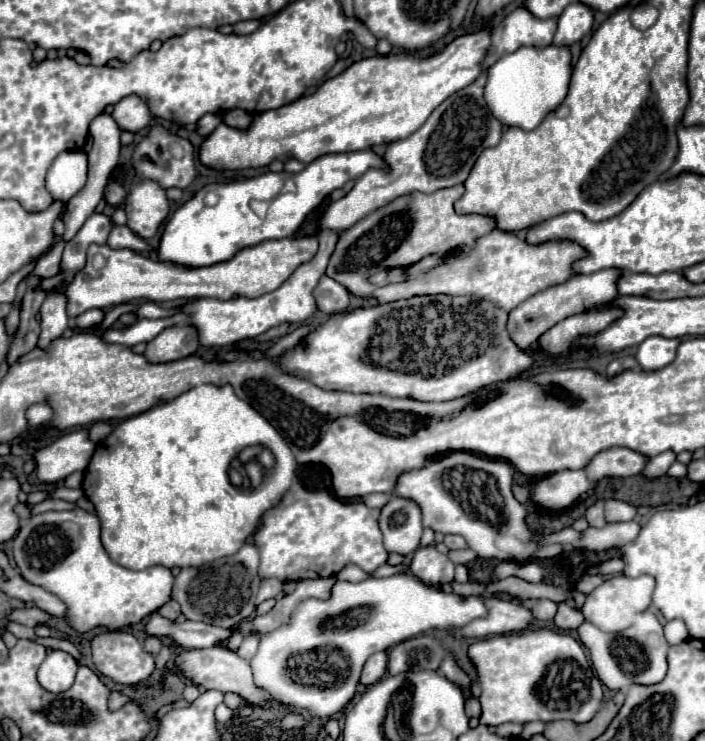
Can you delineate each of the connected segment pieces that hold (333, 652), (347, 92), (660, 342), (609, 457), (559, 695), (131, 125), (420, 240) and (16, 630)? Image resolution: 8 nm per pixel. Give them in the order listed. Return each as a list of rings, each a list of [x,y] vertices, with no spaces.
[[[396,573],[396,575],[390,575],[390,577],[384,577],[384,579],[376,579],[376,577],[368,577],[360,583],[348,583],[348,581],[336,581],[330,589],[330,597],[326,601],[322,599],[306,599],[302,601],[302,605],[296,607],[296,611],[292,613],[292,621],[272,633],[268,633],[266,637],[260,639],[260,647],[258,647],[258,653],[254,655],[254,659],[250,661],[252,665],[252,671],[254,671],[254,683],[262,689],[266,689],[274,699],[278,699],[280,703],[284,705],[294,705],[296,709],[300,711],[308,711],[312,713],[314,717],[330,717],[338,711],[342,711],[346,707],[346,703],[354,697],[356,693],[356,685],[358,685],[358,679],[360,679],[360,671],[366,663],[366,659],[378,651],[388,651],[390,647],[410,639],[410,637],[416,637],[416,635],[422,635],[426,631],[432,631],[432,629],[454,629],[454,627],[464,627],[468,625],[470,621],[478,619],[478,617],[486,617],[486,603],[482,599],[482,595],[456,595],[456,593],[444,593],[442,589],[434,587],[434,585],[426,585],[424,581],[418,581],[418,577],[414,577],[412,573]]]
[[[482,27],[474,33],[466,33],[450,41],[444,51],[438,51],[428,57],[418,57],[408,51],[400,51],[394,55],[374,55],[352,63],[340,75],[326,79],[312,95],[300,97],[294,103],[282,105],[278,109],[262,111],[252,117],[252,123],[246,129],[228,127],[220,123],[200,145],[198,157],[200,163],[210,169],[248,169],[248,167],[266,167],[274,159],[298,159],[302,163],[310,163],[328,153],[346,153],[346,151],[362,151],[372,145],[392,143],[398,139],[406,139],[414,133],[428,115],[452,93],[470,85],[482,73],[482,61],[490,49],[492,27]]]
[[[648,337],[646,341],[640,343],[636,361],[644,371],[656,371],[666,367],[670,361],[676,357],[676,347],[680,345],[680,339],[670,339],[670,337]]]
[[[624,447],[606,449],[592,457],[586,465],[586,475],[590,481],[600,481],[604,477],[630,477],[638,475],[646,463],[646,457]]]
[[[538,629],[524,633],[496,635],[484,641],[476,641],[468,647],[468,657],[478,673],[480,683],[480,723],[482,725],[502,725],[502,723],[530,723],[530,721],[556,721],[570,719],[576,723],[590,721],[598,707],[602,705],[602,683],[592,671],[584,645],[556,629]]]
[[[128,95],[122,101],[118,101],[114,105],[112,117],[116,119],[120,129],[126,129],[132,133],[146,129],[154,119],[154,115],[150,113],[150,107],[146,105],[146,99],[138,95]]]
[[[464,185],[438,189],[430,195],[410,193],[394,199],[386,207],[376,209],[366,219],[344,231],[328,261],[326,275],[344,285],[356,297],[370,297],[374,293],[372,275],[388,271],[386,281],[406,281],[406,269],[430,255],[442,255],[450,249],[474,249],[474,241],[494,229],[494,221],[482,215],[456,215],[454,201],[464,193]]]
[[[10,623],[8,625],[8,631],[10,633],[14,633],[16,637],[20,637],[20,639],[36,639],[36,633],[34,633],[34,629],[32,627],[26,627],[26,625],[20,625],[20,623]]]

